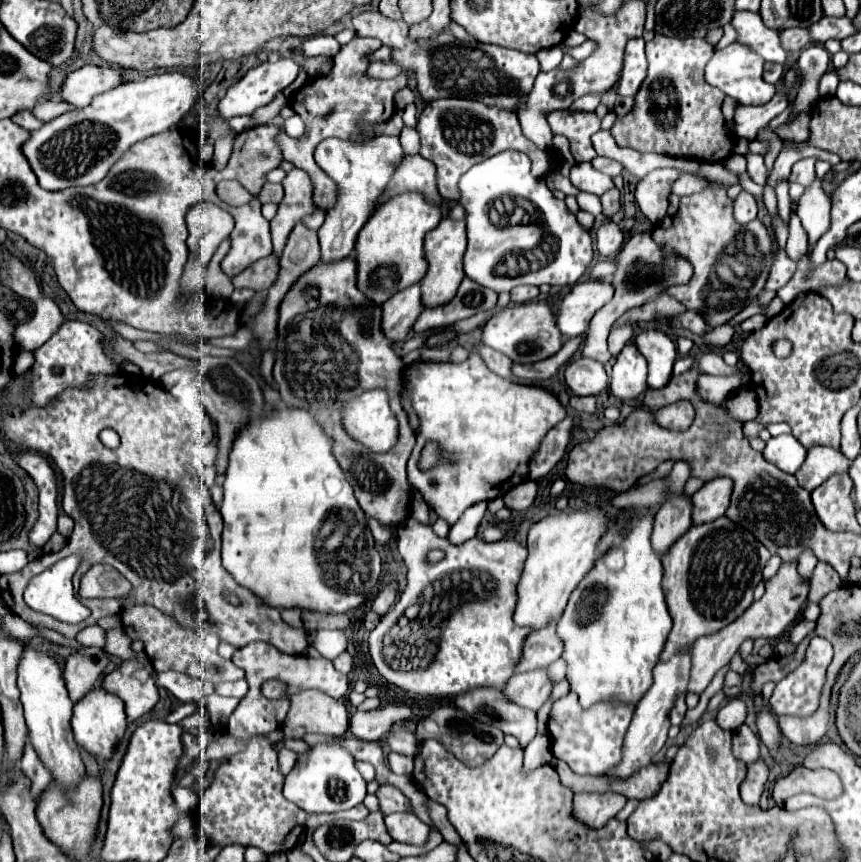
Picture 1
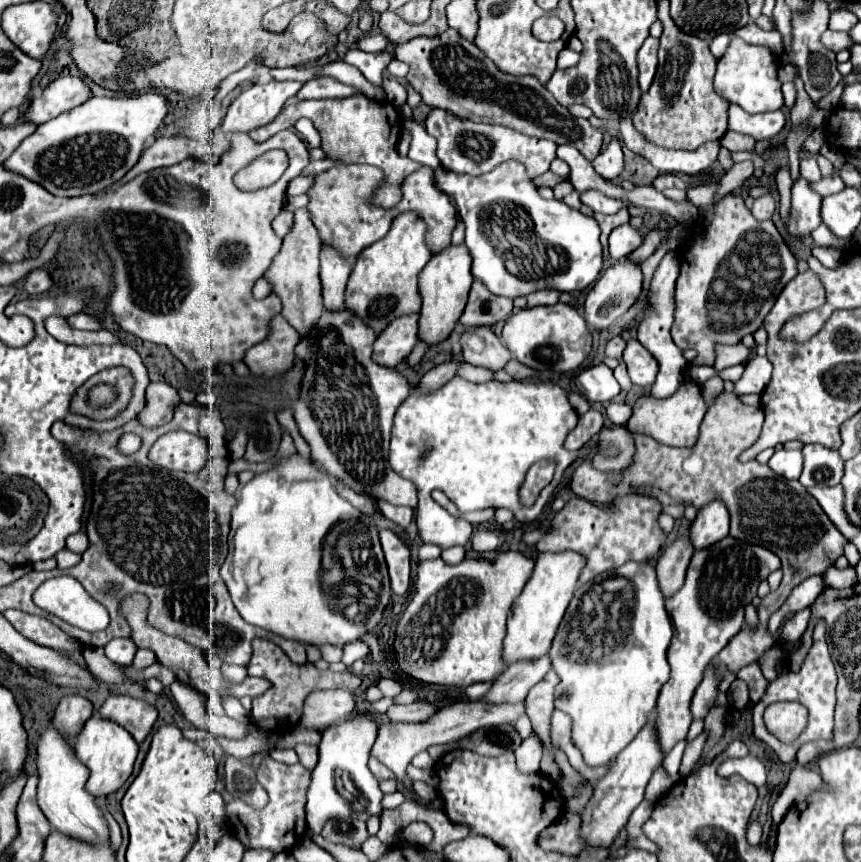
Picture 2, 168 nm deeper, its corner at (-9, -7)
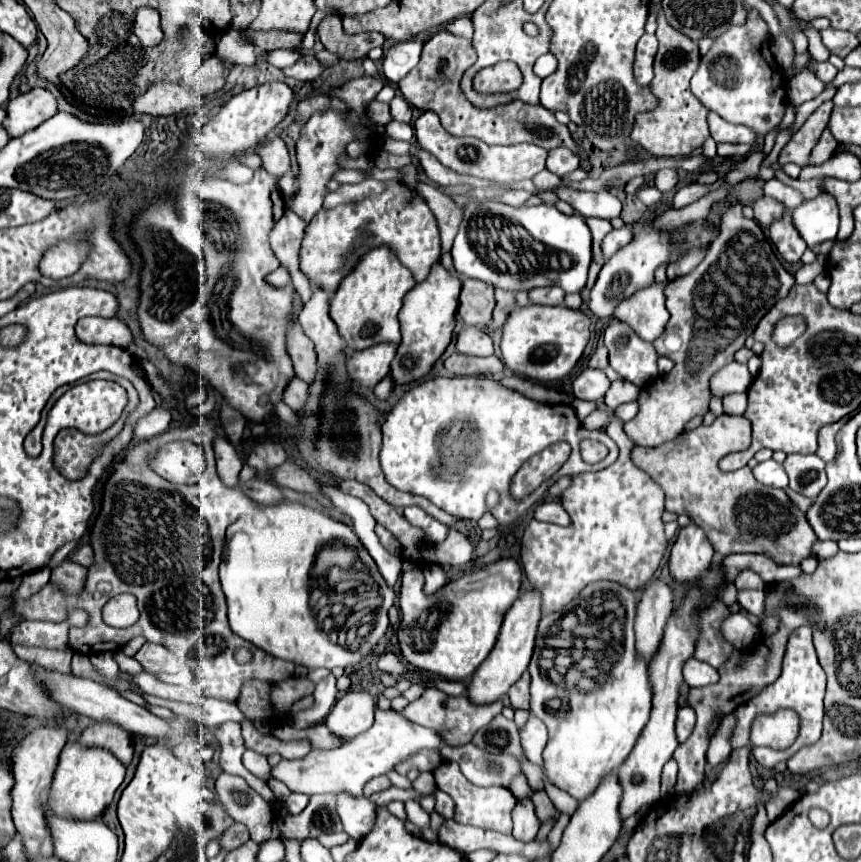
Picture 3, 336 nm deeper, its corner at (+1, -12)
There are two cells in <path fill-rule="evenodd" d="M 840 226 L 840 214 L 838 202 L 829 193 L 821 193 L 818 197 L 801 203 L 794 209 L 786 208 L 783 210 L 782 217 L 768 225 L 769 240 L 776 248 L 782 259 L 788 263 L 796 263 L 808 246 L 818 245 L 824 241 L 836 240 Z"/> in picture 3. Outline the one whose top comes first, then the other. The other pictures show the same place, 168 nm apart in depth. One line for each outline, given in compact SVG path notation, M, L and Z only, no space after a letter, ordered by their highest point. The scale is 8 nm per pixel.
M829 193L801 203L793 210L794 225L808 246L836 240L840 226L838 202Z
M786 208L782 217L768 225L769 240L776 248L782 259L788 263L796 263L808 248L803 236L799 235L798 228L794 225L793 210Z

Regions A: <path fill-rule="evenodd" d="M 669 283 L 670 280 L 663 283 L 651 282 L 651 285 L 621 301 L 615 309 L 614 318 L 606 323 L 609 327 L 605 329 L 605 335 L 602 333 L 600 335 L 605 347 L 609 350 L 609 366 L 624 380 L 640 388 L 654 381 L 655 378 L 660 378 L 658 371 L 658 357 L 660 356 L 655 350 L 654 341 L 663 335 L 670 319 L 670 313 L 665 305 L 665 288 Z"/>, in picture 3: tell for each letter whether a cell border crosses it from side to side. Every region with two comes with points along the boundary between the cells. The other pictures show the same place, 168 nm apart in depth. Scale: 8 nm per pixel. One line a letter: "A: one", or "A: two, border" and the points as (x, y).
A: two, border (614, 318), (622, 321), (641, 339), (653, 344)

